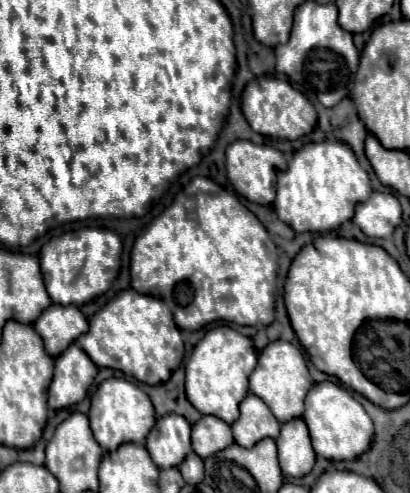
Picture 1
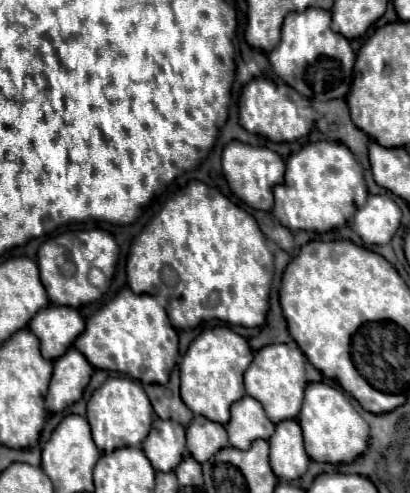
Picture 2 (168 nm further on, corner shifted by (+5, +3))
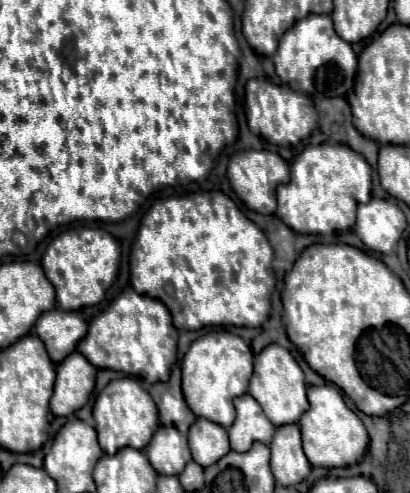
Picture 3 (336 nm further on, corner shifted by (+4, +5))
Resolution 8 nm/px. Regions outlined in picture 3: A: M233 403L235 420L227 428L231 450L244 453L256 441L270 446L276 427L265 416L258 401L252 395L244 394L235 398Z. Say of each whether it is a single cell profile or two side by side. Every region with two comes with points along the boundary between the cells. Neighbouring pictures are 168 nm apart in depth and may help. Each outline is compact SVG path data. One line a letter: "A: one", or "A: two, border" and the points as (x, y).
A: one

